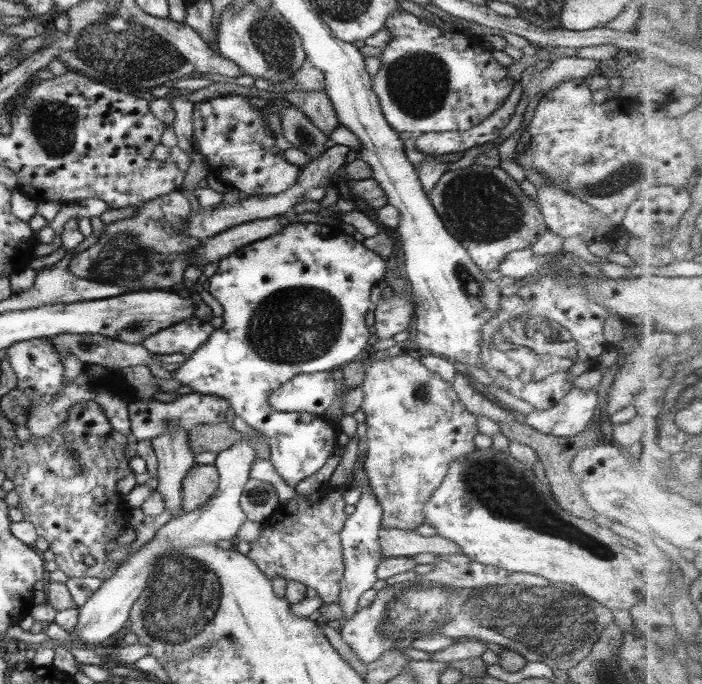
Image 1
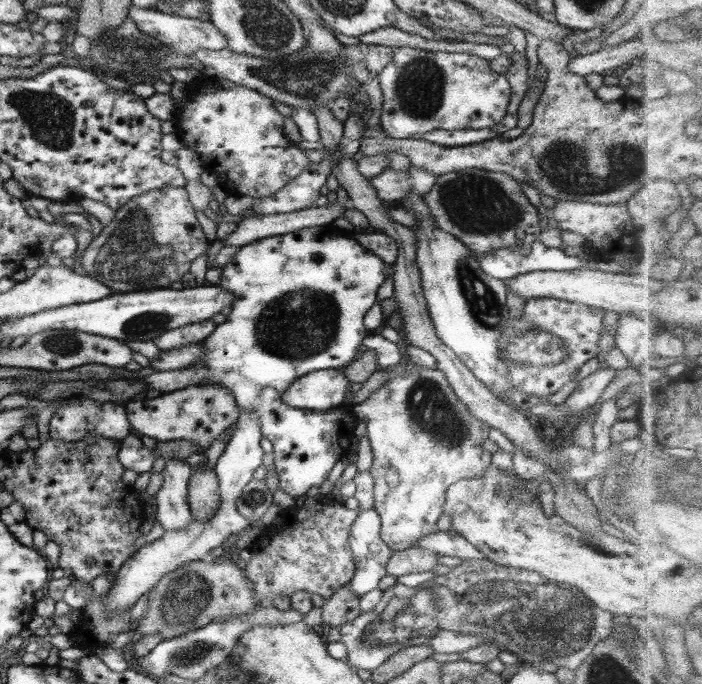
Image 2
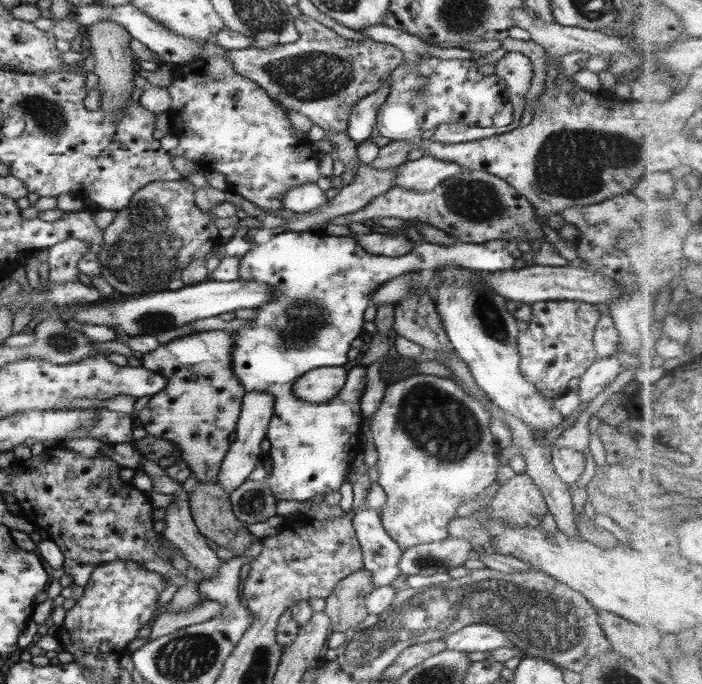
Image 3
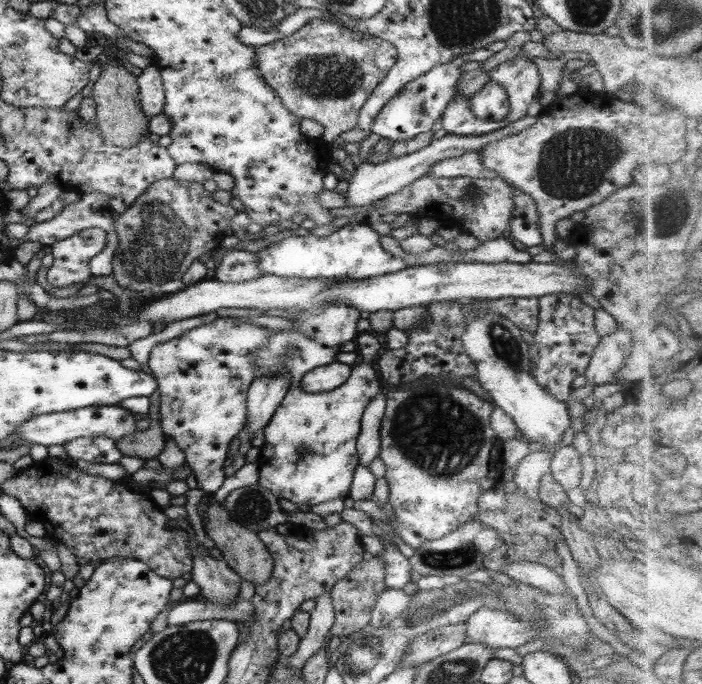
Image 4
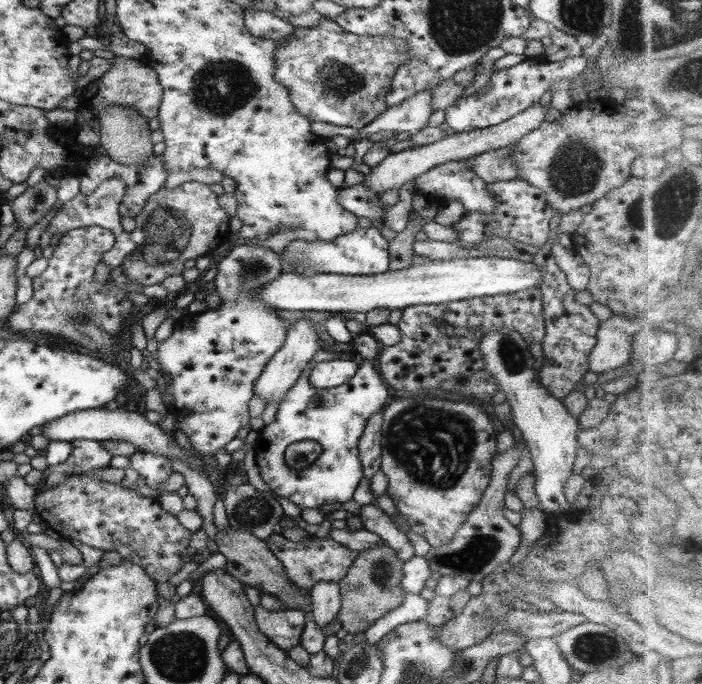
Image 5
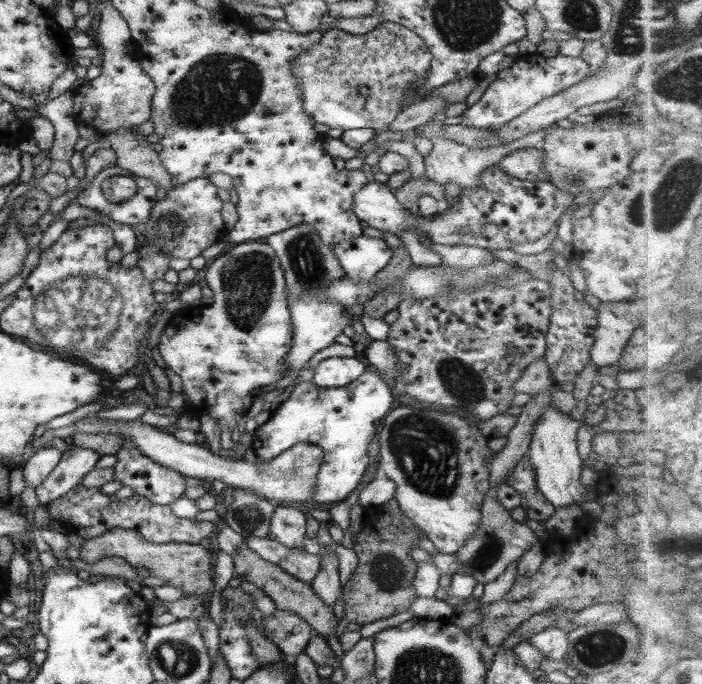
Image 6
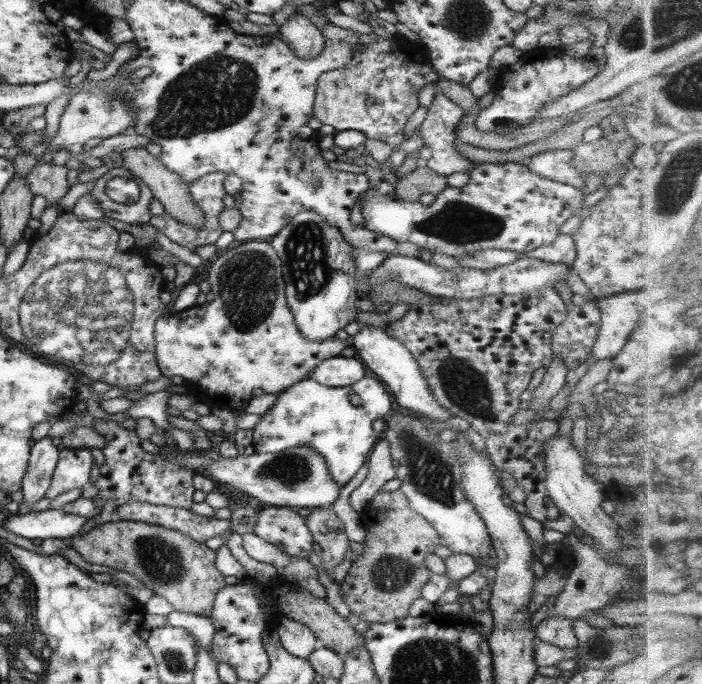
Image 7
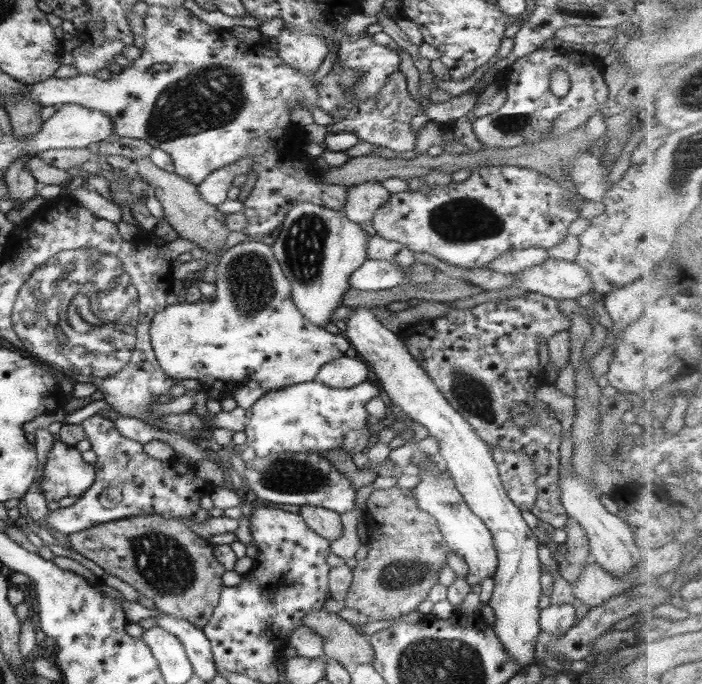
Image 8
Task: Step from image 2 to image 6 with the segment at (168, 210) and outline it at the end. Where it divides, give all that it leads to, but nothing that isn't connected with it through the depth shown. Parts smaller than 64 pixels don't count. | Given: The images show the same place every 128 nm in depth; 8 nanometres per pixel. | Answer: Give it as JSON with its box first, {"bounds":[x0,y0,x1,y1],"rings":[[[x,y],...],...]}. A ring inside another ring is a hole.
{"bounds":[136,178,228,283],"rings":[[[195,178],[190,182],[185,182],[175,187],[167,193],[167,197],[162,201],[155,201],[152,207],[148,222],[141,227],[142,234],[146,240],[160,250],[161,255],[152,251],[148,244],[144,245],[138,240],[136,250],[141,254],[137,268],[144,274],[151,283],[162,280],[169,270],[170,258],[181,258],[194,261],[201,256],[206,248],[212,244],[224,241],[228,234],[221,208],[223,202],[217,195],[218,187],[208,178]]]}

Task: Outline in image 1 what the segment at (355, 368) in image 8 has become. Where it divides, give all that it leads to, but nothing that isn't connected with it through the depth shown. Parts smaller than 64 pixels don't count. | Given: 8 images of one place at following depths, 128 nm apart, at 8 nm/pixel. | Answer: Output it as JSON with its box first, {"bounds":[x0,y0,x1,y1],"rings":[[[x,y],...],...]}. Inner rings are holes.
{"bounds":[268,371,337,415],"rings":[[[324,371],[312,374],[299,374],[284,383],[280,388],[276,388],[270,397],[268,397],[268,404],[272,410],[278,410],[278,412],[288,413],[308,413],[318,415],[326,413],[334,401],[336,401],[336,388],[337,381],[332,379],[331,371]]]}

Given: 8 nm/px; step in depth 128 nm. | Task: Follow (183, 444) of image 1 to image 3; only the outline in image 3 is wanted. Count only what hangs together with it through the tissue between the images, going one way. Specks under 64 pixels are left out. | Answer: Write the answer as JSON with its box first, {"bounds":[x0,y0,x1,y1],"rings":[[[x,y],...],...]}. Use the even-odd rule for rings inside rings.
{"bounds":[161,483,224,580],"rings":[[[182,483],[179,490],[171,495],[173,496],[173,502],[165,506],[166,516],[163,520],[166,522],[166,527],[161,535],[170,541],[172,546],[182,551],[183,557],[199,571],[200,579],[210,580],[219,573],[219,568],[222,566],[224,560],[216,555],[216,551],[212,550],[212,548],[206,544],[206,538],[200,534],[201,532],[198,530],[191,515],[189,497],[182,488]]]}

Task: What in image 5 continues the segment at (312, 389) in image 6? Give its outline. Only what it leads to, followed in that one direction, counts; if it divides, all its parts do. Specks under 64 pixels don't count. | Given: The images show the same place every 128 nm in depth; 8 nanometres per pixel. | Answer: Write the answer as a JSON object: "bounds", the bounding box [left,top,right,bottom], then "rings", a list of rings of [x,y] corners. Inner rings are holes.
{"bounds":[253,316,390,509],"rings":[[[334,316],[328,318],[324,326],[336,343],[350,344],[352,351],[363,357],[364,363],[358,367],[356,374],[335,388],[314,388],[309,381],[312,368],[308,364],[296,384],[288,390],[284,402],[279,404],[275,420],[260,430],[259,443],[253,447],[264,482],[276,495],[288,498],[301,509],[353,499],[354,491],[364,477],[358,450],[360,437],[367,420],[383,411],[390,402],[388,385],[374,363],[384,346],[367,331],[359,335],[350,333],[346,320]],[[300,441],[316,441],[322,451],[314,464],[296,470],[284,462],[284,453],[288,445]]]}

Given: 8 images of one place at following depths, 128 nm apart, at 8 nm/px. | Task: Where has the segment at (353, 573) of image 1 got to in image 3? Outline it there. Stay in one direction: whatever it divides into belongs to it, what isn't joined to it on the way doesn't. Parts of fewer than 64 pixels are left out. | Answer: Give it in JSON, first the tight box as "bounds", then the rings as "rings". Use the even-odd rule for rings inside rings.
{"bounds":[352,509,403,587],"rings":[[[358,509],[352,516],[356,540],[363,554],[363,567],[371,572],[376,587],[390,586],[400,574],[403,550],[390,538],[376,509]]]}

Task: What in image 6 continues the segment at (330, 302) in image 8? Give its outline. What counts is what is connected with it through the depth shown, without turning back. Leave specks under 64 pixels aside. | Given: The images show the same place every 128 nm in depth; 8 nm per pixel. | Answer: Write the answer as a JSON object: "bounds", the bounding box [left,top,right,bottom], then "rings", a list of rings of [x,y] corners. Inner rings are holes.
{"bounds":[263,223,390,376],"rings":[[[300,223],[288,230],[283,230],[274,236],[267,236],[263,242],[268,243],[274,253],[278,256],[280,265],[284,270],[286,280],[287,300],[292,324],[292,348],[285,356],[285,372],[287,376],[290,372],[301,370],[304,365],[322,348],[336,343],[336,337],[343,334],[346,326],[353,326],[356,321],[364,325],[364,338],[370,340],[388,340],[390,325],[383,319],[372,318],[368,314],[348,317],[346,306],[342,304],[332,304],[326,300],[320,300],[318,295],[324,293],[328,284],[345,276],[344,270],[340,268],[336,256],[332,254],[334,245],[322,242],[320,233],[308,223]]]}

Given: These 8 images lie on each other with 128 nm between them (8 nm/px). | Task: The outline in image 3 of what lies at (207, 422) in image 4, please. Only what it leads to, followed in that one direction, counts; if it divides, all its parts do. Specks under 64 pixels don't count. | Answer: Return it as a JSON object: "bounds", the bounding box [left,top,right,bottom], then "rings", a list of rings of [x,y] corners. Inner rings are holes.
{"bounds":[136,330,245,484],"rings":[[[226,330],[200,331],[192,336],[178,337],[168,344],[159,346],[143,354],[142,366],[161,374],[167,385],[159,394],[153,395],[150,402],[141,412],[136,412],[136,425],[144,427],[148,433],[158,438],[173,442],[180,451],[180,457],[189,466],[194,478],[199,482],[217,484],[221,462],[228,452],[230,442],[228,436],[235,431],[240,415],[240,408],[245,396],[244,385],[232,370],[232,334]]]}

